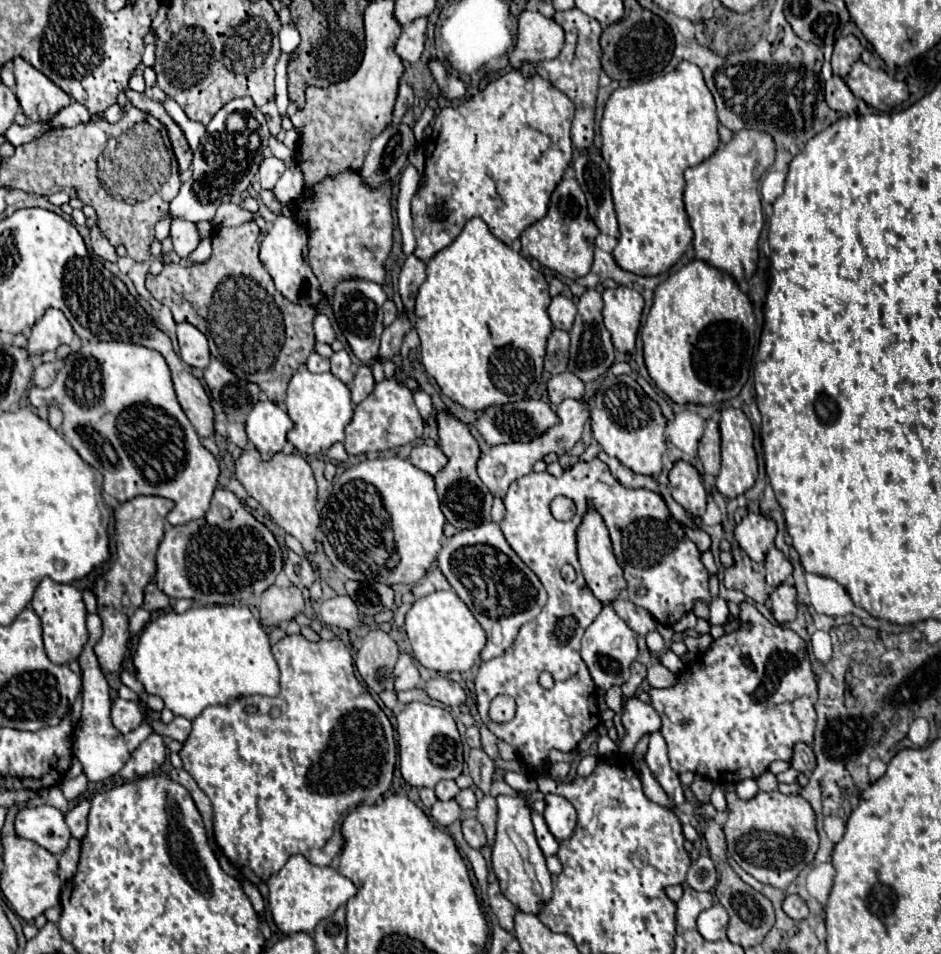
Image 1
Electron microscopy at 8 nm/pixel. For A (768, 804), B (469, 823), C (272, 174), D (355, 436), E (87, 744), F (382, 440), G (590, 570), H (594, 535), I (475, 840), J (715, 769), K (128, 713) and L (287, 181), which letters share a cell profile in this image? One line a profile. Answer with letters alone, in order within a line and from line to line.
A
B I
C
D F
E
G H
J
K
L

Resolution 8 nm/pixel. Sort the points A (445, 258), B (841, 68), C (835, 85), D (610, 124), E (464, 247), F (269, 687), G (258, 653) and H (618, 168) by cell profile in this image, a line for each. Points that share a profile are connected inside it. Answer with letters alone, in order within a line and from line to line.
A E
B
C
D H
F G

